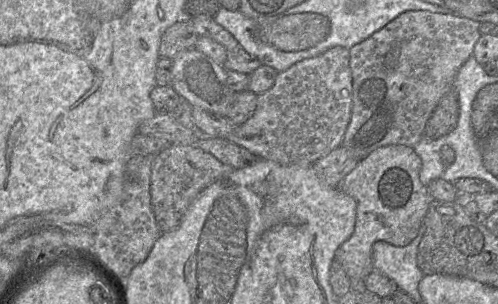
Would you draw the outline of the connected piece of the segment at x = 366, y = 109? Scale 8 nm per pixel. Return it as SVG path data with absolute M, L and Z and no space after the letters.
M426 10L406 11L372 34L369 38L350 48L350 68L352 72L351 119L345 131L341 146L349 150L357 160L364 159L372 151L383 146L405 145L413 148L424 136L426 121L441 98L452 88L452 83L459 69L473 54L475 44L481 36L479 25L480 22L456 14L445 14Z

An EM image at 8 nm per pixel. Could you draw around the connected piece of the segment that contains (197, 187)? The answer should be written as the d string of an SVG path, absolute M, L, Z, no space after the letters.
M172 145L153 157L150 182L151 206L161 233L172 232L194 199L208 186L233 172L234 168L221 163L196 146Z

